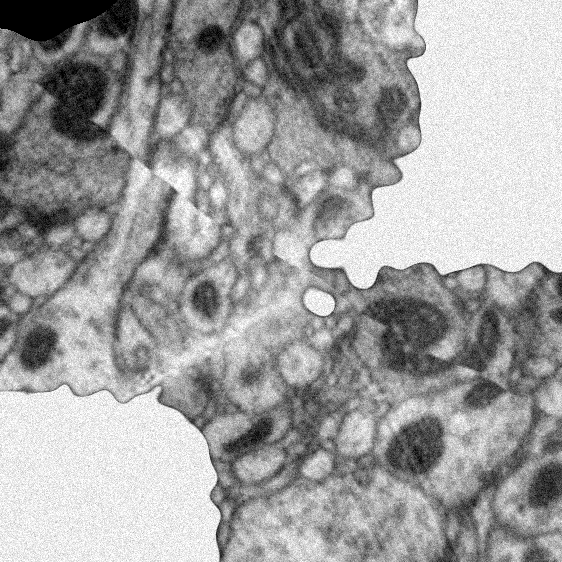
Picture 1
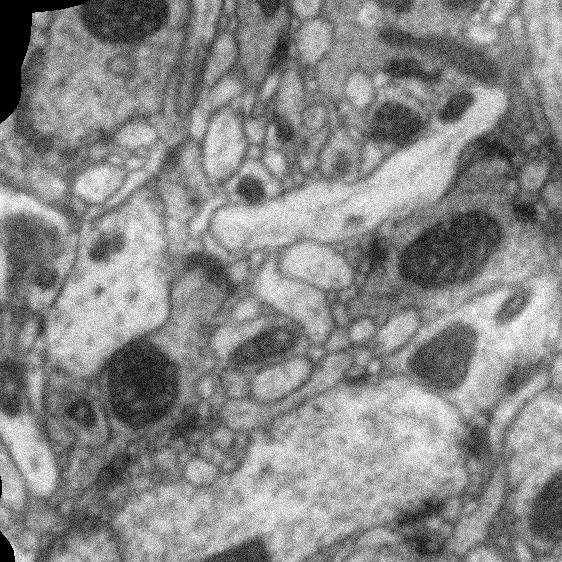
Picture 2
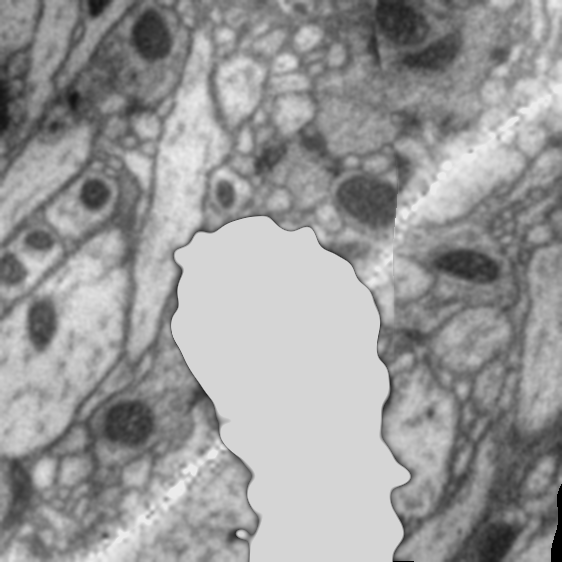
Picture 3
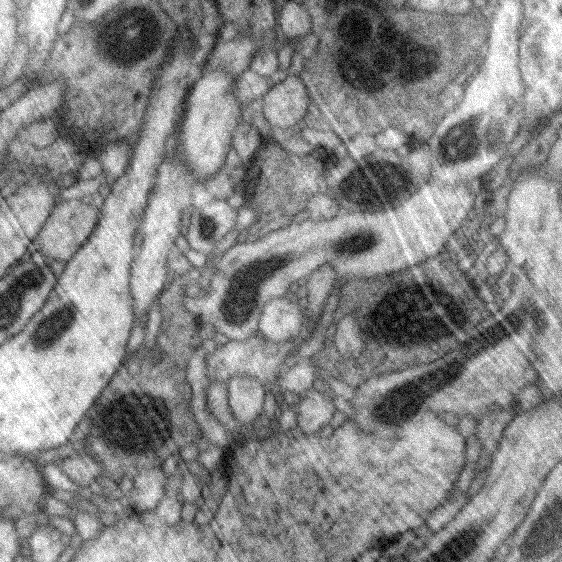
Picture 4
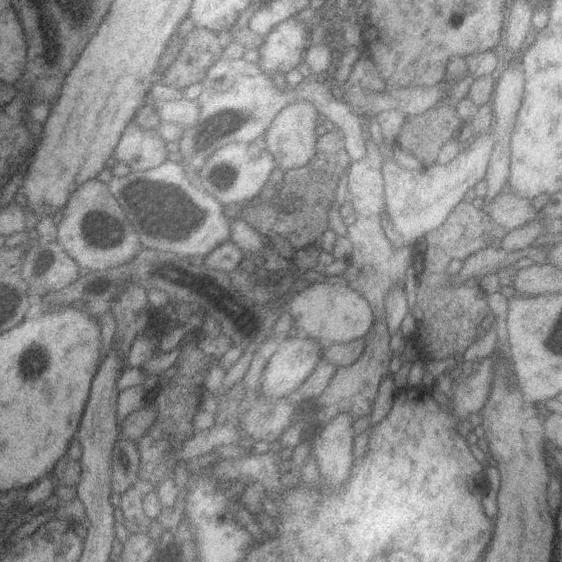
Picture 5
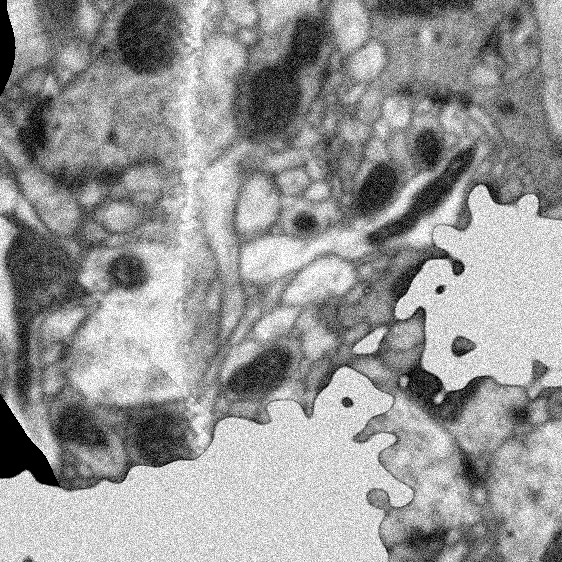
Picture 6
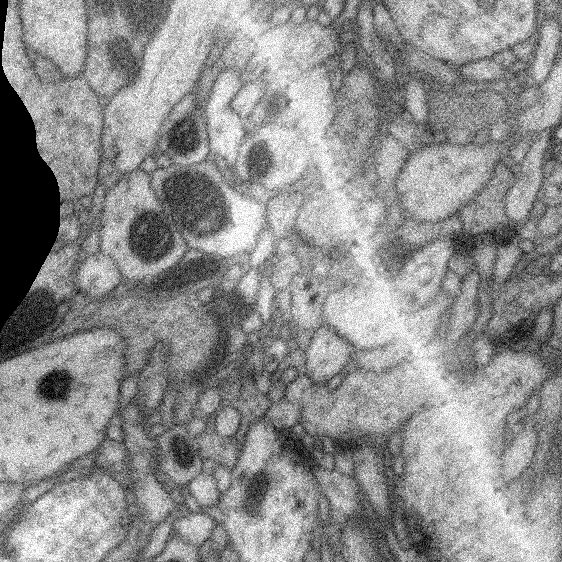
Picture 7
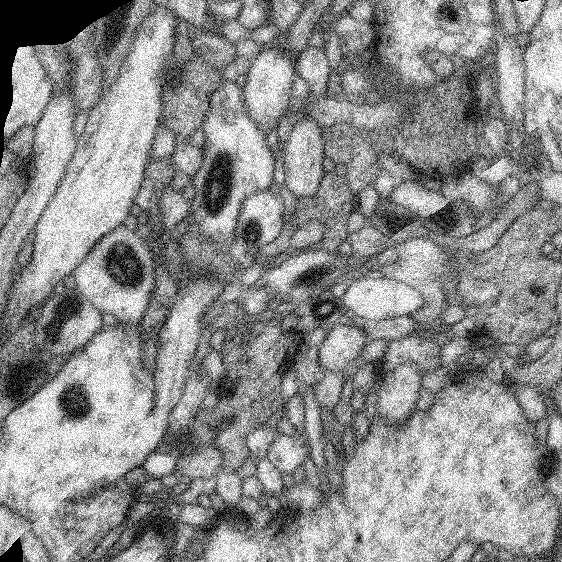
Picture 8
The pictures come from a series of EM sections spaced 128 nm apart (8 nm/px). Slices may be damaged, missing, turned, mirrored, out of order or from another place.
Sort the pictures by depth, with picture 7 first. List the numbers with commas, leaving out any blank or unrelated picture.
7, 5, 8, 3, 4, 1, 2, 6

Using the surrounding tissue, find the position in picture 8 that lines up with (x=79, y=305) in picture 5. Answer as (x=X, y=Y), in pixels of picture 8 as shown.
(x=109, y=360)

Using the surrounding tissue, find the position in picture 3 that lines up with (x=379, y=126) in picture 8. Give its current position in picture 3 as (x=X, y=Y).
(x=370, y=106)

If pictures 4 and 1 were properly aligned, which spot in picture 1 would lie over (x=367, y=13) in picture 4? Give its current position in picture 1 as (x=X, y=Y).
(x=317, y=45)

